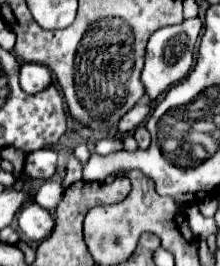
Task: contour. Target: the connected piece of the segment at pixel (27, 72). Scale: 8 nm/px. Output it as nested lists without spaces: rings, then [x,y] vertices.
[[[22,64],[20,86],[26,94],[38,94],[52,84],[52,72],[42,64]]]

